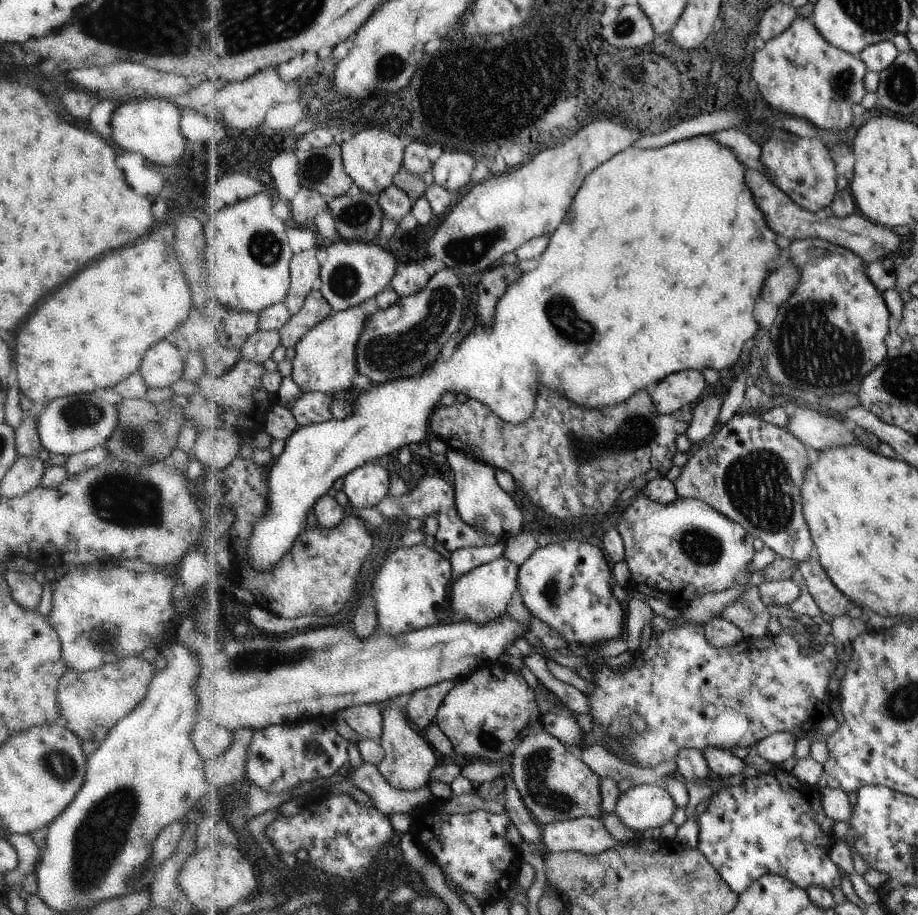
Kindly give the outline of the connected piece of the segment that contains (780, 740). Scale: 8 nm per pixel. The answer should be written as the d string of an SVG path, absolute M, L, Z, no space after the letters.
M776 732L758 742L754 752L773 765L785 764L795 753L796 740L790 732Z

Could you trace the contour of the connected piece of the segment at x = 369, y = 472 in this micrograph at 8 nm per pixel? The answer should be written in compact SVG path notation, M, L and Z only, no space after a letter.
M376 460L351 472L345 478L344 491L351 504L362 510L375 508L390 496L390 486L390 470Z

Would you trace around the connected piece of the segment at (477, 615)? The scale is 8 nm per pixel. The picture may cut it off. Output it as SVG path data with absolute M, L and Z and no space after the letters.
M503 556L492 562L477 566L454 580L451 593L451 608L462 612L465 619L472 623L486 625L504 615L510 598L516 592L516 574L518 566Z

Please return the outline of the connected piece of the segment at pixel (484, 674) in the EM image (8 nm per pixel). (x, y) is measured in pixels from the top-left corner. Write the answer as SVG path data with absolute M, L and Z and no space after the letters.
M496 661L483 664L470 676L455 682L455 690L444 702L436 724L453 743L456 754L469 760L501 763L511 756L520 732L541 717L535 691L527 680L521 674L508 672Z

